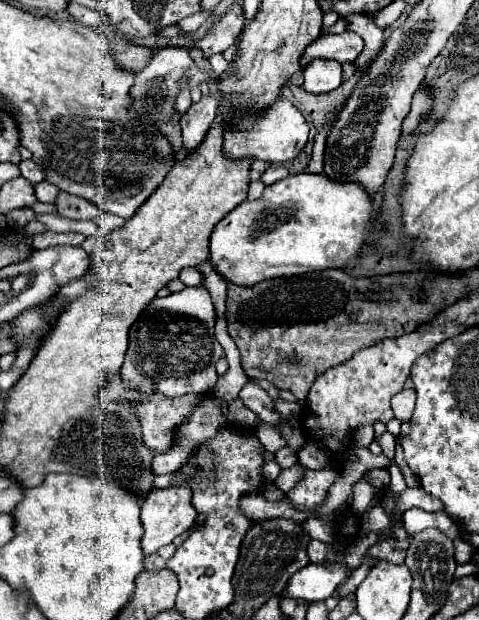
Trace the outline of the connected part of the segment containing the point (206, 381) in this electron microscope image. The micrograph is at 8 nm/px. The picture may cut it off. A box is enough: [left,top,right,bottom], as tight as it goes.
[120,285,224,397]

